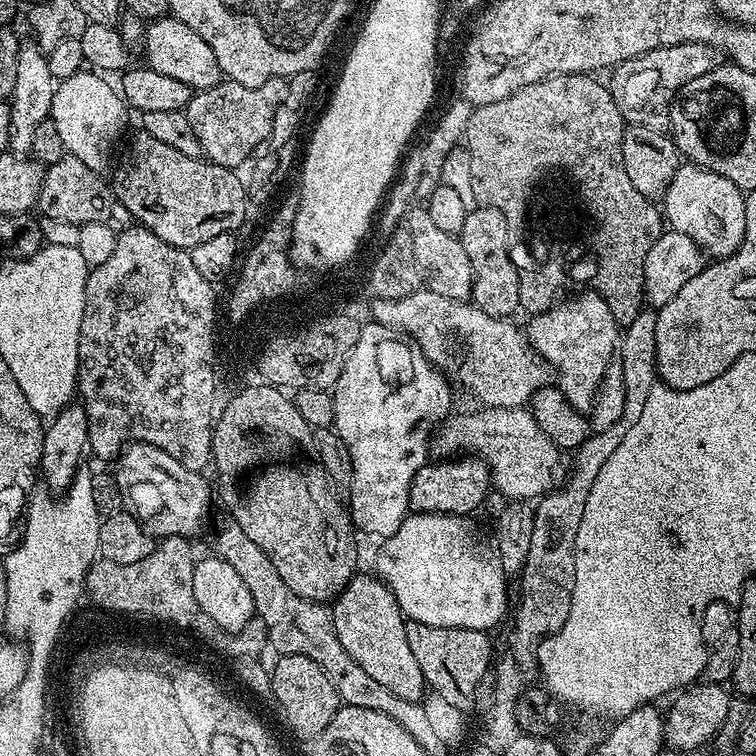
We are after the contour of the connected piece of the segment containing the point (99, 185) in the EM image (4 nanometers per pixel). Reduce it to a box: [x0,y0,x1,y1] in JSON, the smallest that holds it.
[36,154,114,226]

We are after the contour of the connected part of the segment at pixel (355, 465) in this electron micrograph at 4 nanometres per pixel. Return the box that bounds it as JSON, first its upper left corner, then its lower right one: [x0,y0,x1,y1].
[331,322,454,538]

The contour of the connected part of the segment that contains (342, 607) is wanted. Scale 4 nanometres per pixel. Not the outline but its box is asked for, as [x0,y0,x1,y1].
[331,574,426,703]

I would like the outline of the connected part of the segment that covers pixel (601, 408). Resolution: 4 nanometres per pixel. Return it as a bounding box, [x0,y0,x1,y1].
[526,290,626,429]

